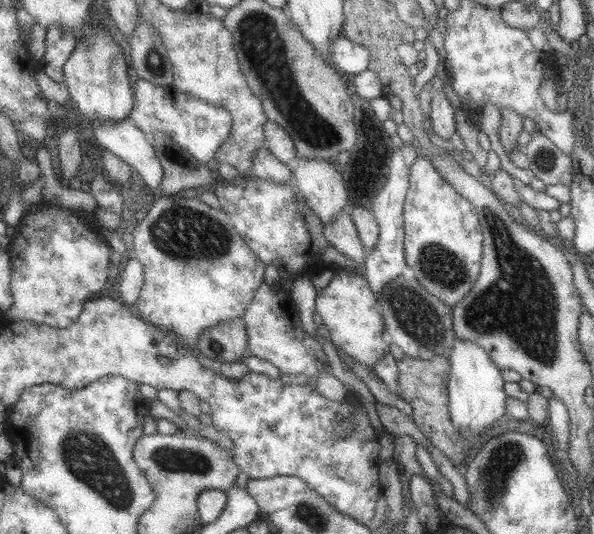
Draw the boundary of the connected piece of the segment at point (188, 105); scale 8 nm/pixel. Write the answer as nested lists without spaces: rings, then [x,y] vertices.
[[[144,78],[135,82],[135,109],[130,119],[152,137],[157,132],[167,132],[202,164],[215,165],[218,151],[234,132],[234,121],[227,108],[212,106],[198,97],[174,87],[161,87]]]

